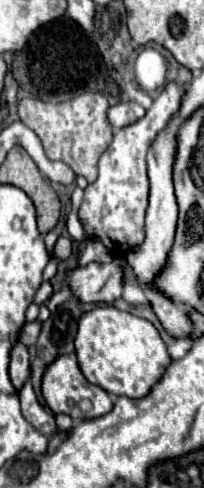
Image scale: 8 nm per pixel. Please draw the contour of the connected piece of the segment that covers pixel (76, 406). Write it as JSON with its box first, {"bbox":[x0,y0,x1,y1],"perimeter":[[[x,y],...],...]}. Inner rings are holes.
{"bbox":[43,356,113,420],"perimeter":[[[61,356],[47,368],[47,372],[43,376],[43,398],[45,398],[47,406],[51,408],[51,412],[69,414],[73,420],[99,418],[113,408],[109,394],[101,386],[87,382],[83,372],[79,370],[75,356]],[[81,402],[83,402],[83,410],[81,410]]]}

